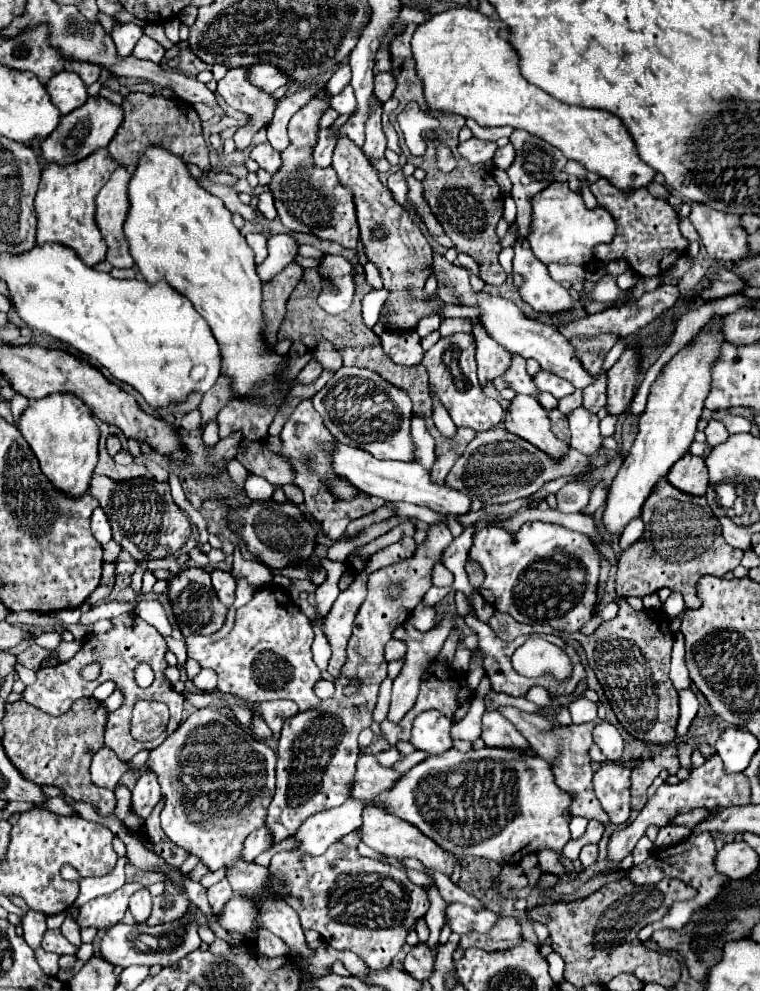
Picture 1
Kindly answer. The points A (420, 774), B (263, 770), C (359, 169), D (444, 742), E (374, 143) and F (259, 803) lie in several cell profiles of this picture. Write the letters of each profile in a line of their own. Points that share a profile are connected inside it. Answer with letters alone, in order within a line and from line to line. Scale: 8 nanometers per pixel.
A
B F
C
D
E

